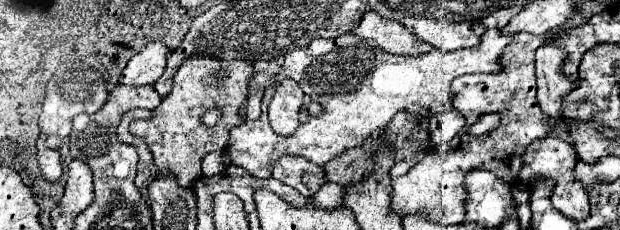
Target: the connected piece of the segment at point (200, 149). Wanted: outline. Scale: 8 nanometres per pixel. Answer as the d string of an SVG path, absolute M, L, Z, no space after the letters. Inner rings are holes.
M189 56L173 78L173 90L155 108L153 120L131 122L129 132L145 138L149 144L155 166L159 172L173 172L179 178L179 186L193 186L201 178L201 162L207 154L223 150L229 140L229 130L243 124L241 108L249 94L249 80L253 64L247 60L217 60L211 56ZM209 108L219 108L223 118L215 126L201 122Z

